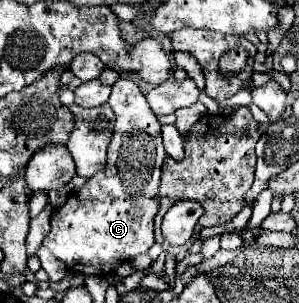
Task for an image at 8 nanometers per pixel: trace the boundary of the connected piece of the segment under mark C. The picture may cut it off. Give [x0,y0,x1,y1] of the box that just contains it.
[43,77,167,275]

